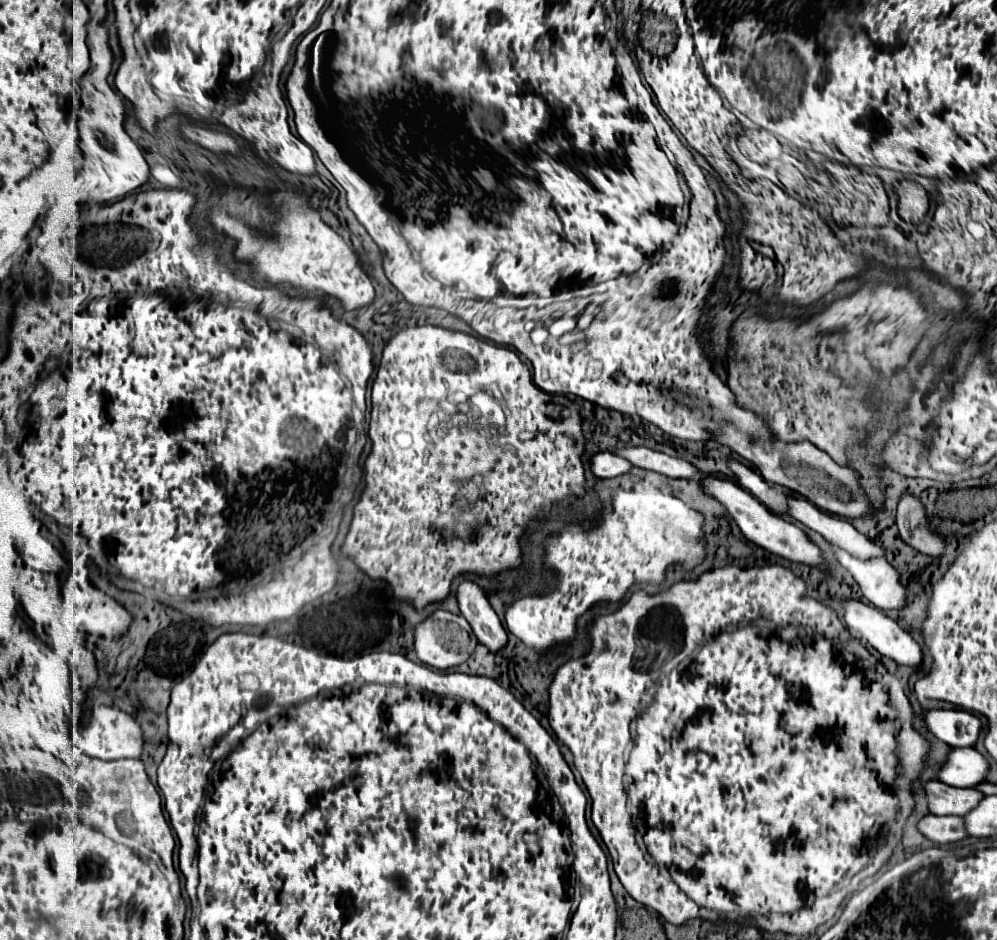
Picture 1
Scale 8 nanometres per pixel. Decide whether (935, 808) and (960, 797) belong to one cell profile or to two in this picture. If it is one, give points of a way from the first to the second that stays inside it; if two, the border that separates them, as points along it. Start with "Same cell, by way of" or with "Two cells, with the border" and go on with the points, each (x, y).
Same cell, by way of (942, 805), (950, 800)

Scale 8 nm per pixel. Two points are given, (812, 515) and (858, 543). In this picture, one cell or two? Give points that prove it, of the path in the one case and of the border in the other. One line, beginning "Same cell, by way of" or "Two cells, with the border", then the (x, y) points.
Same cell, by way of (833, 527)

